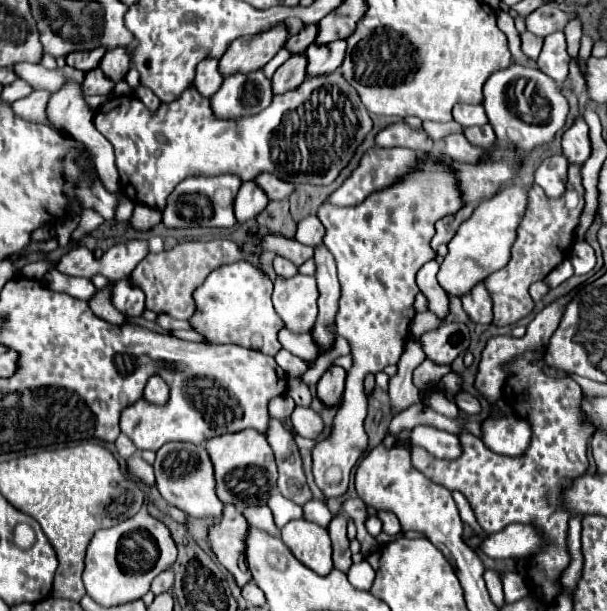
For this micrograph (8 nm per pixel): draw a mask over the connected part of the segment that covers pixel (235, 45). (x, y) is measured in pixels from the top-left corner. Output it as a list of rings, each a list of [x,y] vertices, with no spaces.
[[[283,23],[253,37],[235,39],[219,59],[221,75],[229,77],[229,73],[253,73],[261,69],[285,45],[285,41],[287,29]]]

